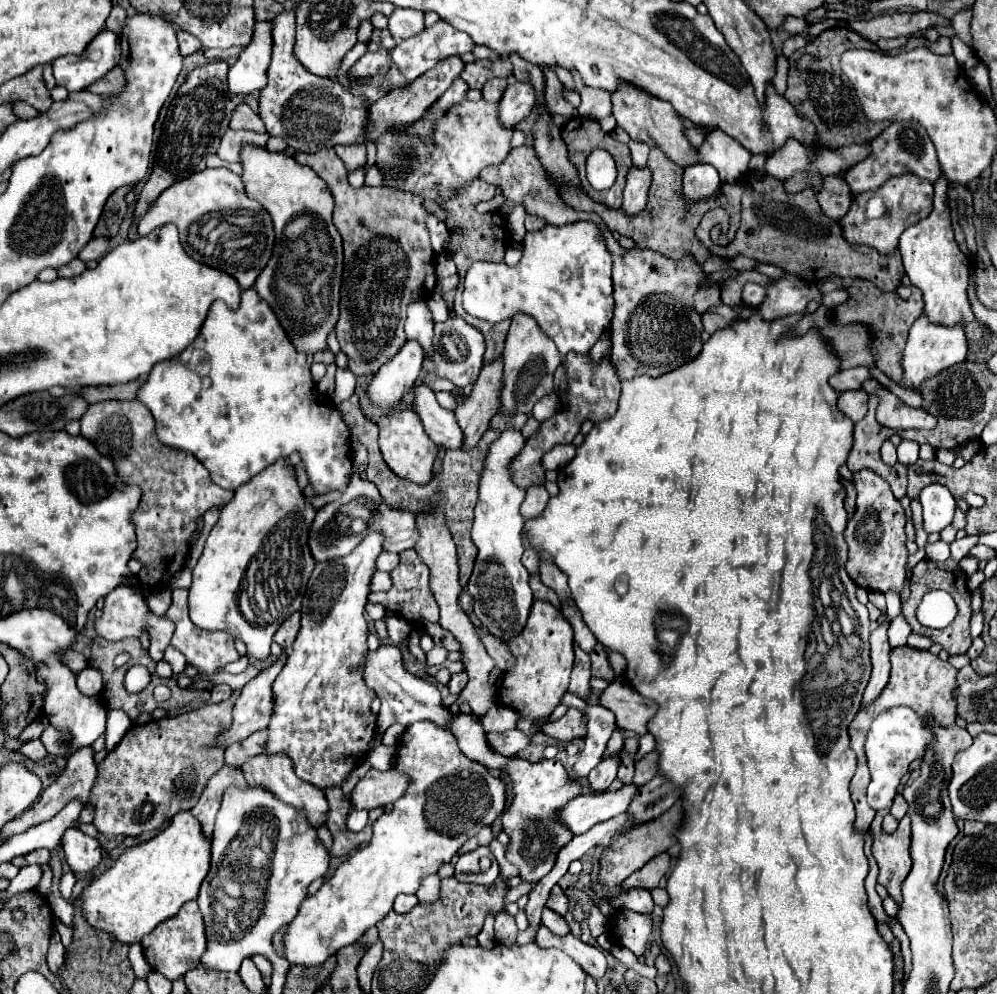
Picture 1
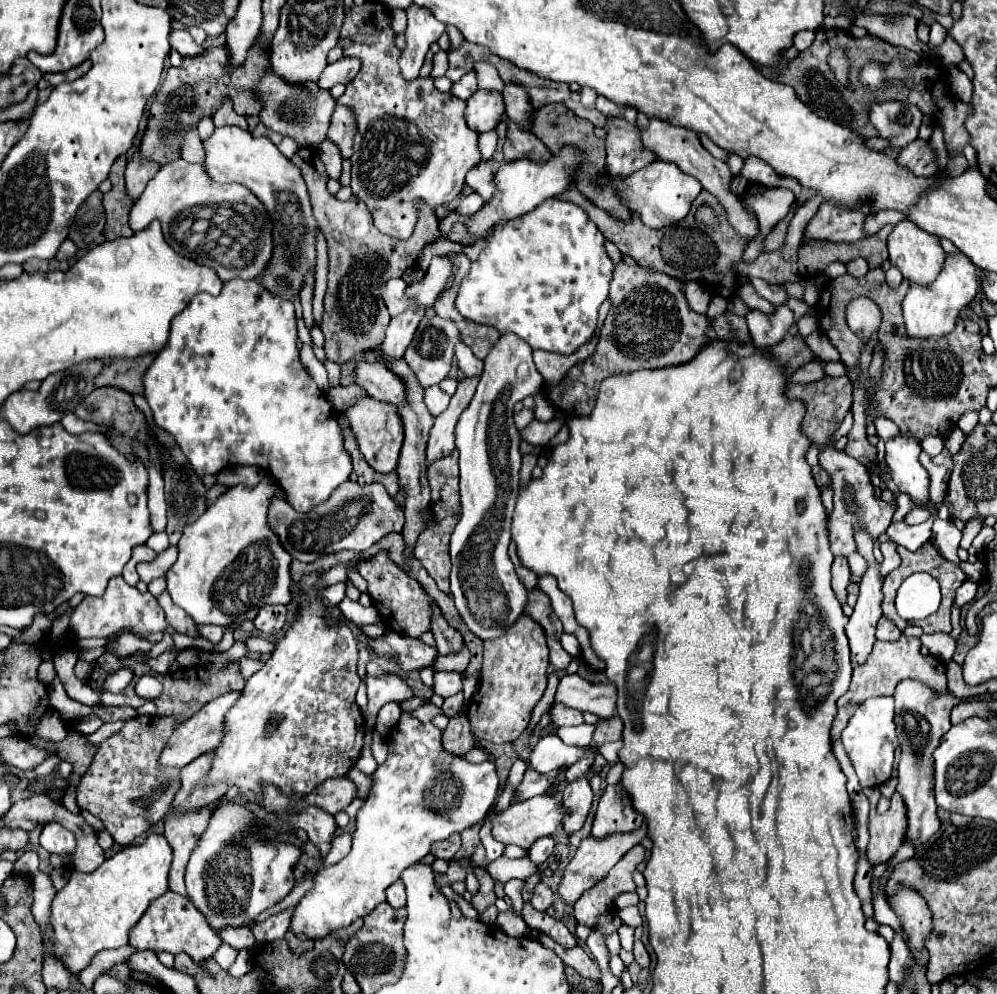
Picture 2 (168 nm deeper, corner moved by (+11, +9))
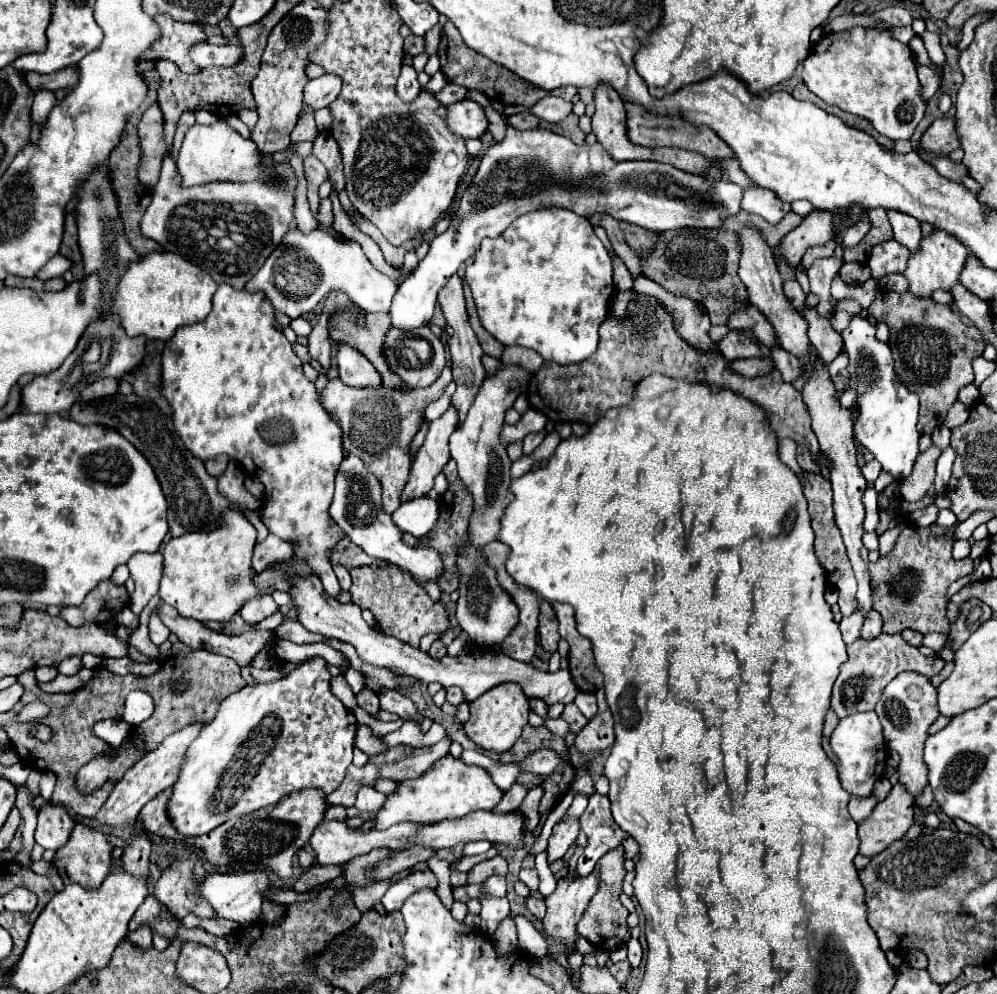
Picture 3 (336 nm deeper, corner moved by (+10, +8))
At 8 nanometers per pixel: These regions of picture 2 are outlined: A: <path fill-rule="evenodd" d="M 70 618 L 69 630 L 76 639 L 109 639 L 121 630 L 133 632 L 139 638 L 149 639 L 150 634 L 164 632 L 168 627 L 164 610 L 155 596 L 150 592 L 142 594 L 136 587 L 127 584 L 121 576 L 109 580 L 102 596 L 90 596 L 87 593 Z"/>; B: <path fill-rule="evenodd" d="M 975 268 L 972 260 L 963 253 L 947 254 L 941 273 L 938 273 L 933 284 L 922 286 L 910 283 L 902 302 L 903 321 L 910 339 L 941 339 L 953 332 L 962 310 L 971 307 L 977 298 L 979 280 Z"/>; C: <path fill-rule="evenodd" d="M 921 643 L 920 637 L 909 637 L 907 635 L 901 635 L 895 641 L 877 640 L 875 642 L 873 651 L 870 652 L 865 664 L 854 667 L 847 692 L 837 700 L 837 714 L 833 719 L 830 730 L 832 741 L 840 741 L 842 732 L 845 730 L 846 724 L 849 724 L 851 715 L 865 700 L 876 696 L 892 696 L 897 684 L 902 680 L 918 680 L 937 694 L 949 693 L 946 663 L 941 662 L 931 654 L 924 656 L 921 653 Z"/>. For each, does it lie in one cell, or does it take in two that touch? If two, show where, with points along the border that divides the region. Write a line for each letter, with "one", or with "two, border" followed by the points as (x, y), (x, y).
A: one
B: one
C: one

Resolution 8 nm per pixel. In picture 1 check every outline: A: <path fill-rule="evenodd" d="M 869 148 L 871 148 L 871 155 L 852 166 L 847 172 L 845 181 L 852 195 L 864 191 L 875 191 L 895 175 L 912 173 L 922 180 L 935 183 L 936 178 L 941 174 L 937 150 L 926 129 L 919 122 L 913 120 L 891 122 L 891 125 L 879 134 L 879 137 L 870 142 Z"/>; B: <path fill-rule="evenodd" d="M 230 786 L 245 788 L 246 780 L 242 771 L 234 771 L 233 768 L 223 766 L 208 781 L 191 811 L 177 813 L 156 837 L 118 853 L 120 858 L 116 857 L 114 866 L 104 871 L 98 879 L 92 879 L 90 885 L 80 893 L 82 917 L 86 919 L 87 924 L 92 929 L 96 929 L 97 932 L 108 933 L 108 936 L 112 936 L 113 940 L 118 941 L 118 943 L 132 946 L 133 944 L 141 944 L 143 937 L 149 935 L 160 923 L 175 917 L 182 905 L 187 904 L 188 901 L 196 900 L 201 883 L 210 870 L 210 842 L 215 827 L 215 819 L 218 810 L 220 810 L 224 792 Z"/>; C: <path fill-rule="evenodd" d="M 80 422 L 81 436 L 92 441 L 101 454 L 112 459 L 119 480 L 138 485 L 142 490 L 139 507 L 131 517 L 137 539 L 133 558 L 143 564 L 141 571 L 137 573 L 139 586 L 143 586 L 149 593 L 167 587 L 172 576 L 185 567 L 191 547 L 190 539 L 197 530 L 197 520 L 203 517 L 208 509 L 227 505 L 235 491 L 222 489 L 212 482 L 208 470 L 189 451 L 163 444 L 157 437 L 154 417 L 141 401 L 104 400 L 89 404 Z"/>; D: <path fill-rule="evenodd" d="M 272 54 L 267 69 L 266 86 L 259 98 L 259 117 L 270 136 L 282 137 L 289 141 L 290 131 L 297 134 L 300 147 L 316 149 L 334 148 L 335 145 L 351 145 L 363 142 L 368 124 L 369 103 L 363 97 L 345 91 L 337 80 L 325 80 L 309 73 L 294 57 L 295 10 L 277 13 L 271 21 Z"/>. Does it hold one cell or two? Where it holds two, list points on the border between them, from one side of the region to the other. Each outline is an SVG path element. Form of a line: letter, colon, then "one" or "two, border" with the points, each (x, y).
A: one
B: two, border (190, 811), (199, 823), (200, 831), (205, 837), (210, 838)
C: one
D: one

